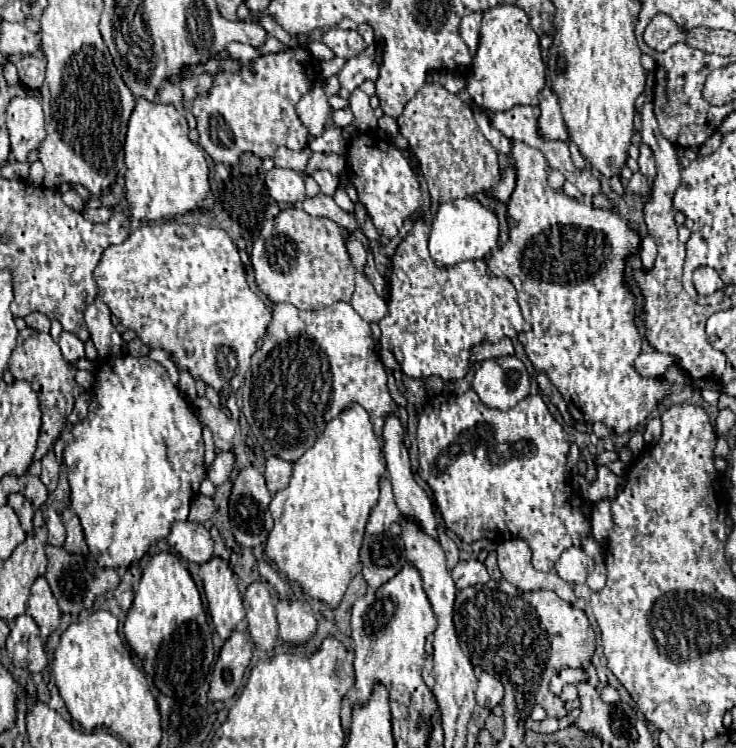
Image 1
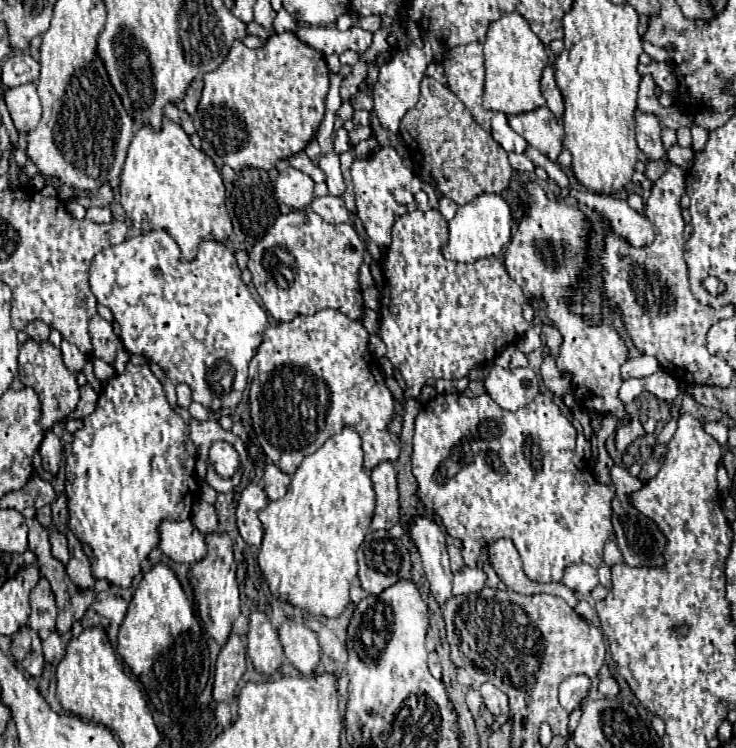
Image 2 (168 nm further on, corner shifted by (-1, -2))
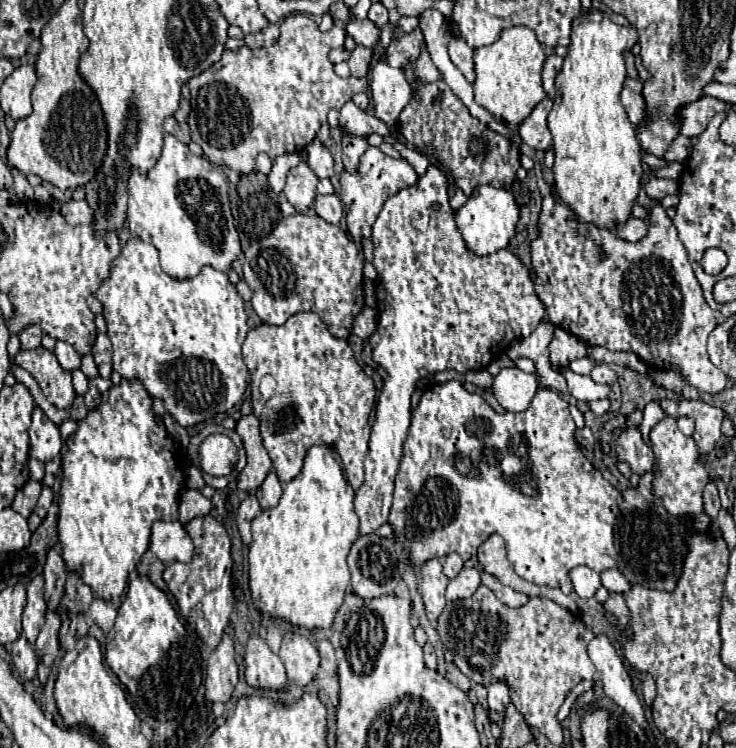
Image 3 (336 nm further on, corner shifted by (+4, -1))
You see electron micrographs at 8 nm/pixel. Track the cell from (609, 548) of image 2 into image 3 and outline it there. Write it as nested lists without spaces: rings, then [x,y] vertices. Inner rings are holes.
[[[607,569],[607,571],[603,571],[601,573],[601,581],[603,581],[603,585],[607,589],[611,589],[615,593],[621,593],[621,595],[629,593],[629,589],[631,589],[629,581],[619,573],[619,569]]]

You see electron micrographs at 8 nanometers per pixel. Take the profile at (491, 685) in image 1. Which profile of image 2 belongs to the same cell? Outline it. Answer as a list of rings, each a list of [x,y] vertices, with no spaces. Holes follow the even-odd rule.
[[[486,682],[486,684],[482,684],[482,686],[478,688],[478,692],[480,692],[482,700],[484,700],[484,706],[486,706],[494,716],[498,716],[498,714],[508,714],[508,698],[506,698],[506,694],[504,694],[502,690],[498,690],[494,684]]]

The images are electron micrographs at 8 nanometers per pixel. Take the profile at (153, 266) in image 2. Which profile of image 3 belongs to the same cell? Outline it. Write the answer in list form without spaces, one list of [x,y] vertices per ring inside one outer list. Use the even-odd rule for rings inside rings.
[[[129,239],[125,243],[125,247],[121,249],[121,255],[115,259],[115,267],[111,269],[111,277],[107,281],[103,281],[103,285],[99,287],[99,291],[95,293],[99,297],[99,301],[103,303],[103,317],[107,321],[107,335],[113,343],[113,369],[123,377],[123,379],[139,379],[147,393],[153,397],[153,399],[161,399],[163,405],[165,405],[165,411],[175,419],[175,423],[179,423],[181,427],[195,427],[197,423],[205,423],[209,419],[213,419],[217,413],[225,413],[229,411],[245,393],[247,389],[247,379],[249,379],[249,369],[245,367],[243,363],[243,357],[241,357],[241,345],[247,337],[247,315],[245,315],[245,309],[243,309],[243,299],[239,297],[235,285],[229,283],[227,279],[227,273],[221,273],[221,271],[215,271],[211,267],[203,267],[201,273],[195,277],[195,279],[173,279],[169,277],[167,273],[161,271],[159,267],[159,257],[157,257],[157,249],[141,239]]]

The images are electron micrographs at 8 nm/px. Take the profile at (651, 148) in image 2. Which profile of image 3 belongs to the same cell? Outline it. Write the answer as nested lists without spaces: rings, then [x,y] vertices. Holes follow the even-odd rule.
[[[625,77],[623,89],[621,89],[621,103],[629,115],[629,121],[639,127],[639,123],[645,117],[645,101],[641,97],[641,81]]]

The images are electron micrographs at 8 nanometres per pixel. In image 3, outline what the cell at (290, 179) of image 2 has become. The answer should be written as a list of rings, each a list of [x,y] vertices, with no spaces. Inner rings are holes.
[[[303,157],[301,163],[297,167],[293,167],[287,175],[287,185],[285,185],[285,197],[287,201],[299,211],[299,213],[307,213],[313,207],[315,201],[315,187],[317,187],[317,177],[311,171],[311,167],[307,165],[307,159]]]

